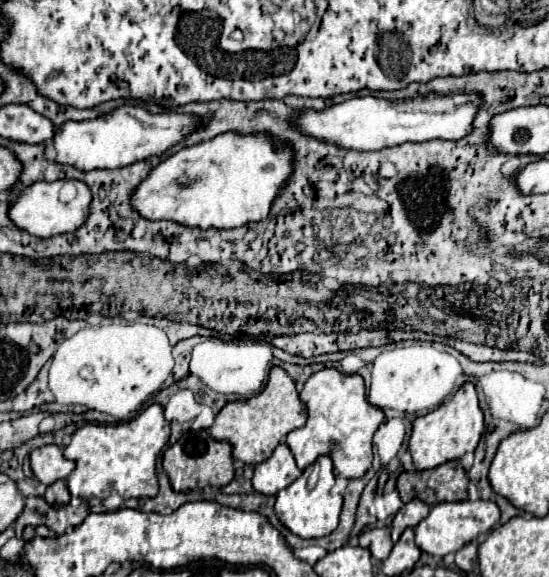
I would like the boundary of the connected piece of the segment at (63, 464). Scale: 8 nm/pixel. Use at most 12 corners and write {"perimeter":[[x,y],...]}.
{"perimeter":[[54,444],[32,450],[30,466],[46,486],[66,478],[74,462]]}

